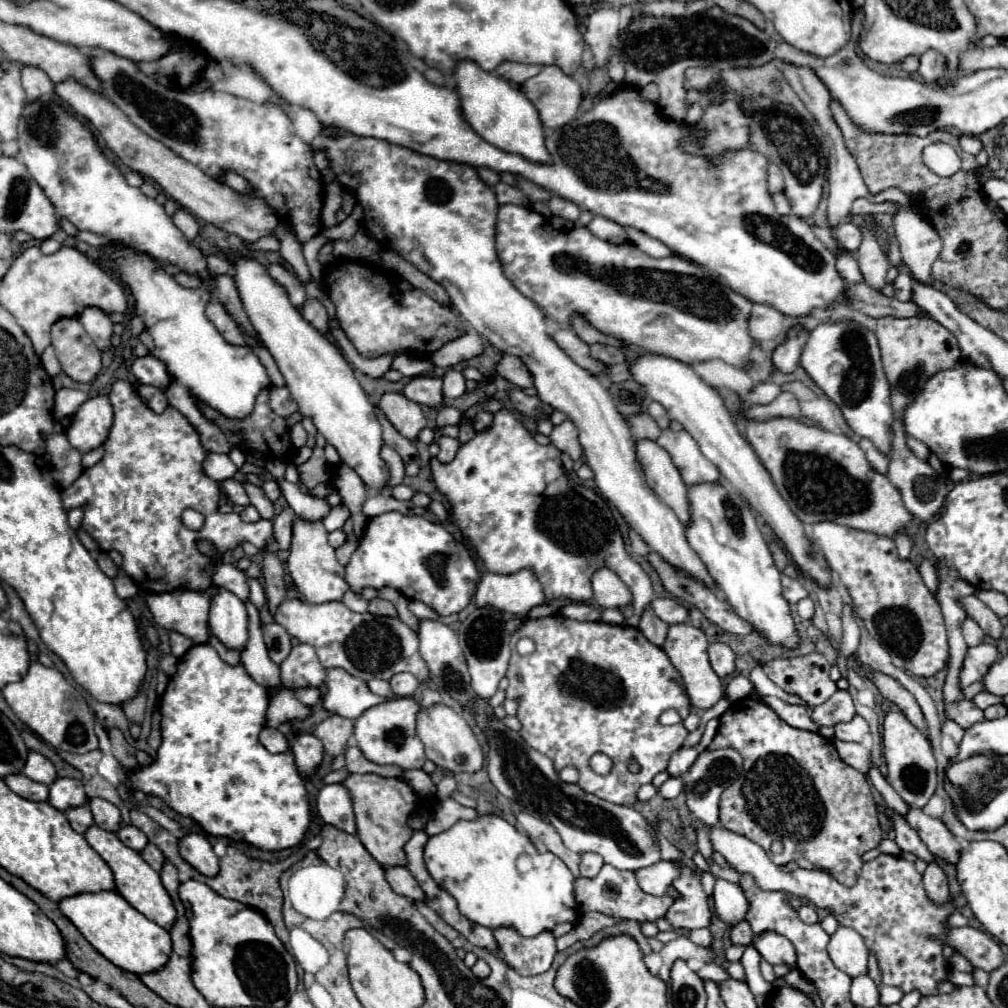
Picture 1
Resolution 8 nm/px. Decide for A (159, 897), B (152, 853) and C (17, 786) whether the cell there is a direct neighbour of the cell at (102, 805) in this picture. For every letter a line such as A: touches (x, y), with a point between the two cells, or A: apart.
A: touches (104, 829)
B: apart
C: apart

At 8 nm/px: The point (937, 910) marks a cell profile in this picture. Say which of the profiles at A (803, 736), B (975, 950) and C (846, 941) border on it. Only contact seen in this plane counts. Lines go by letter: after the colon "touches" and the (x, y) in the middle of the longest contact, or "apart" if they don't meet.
A: touches (754, 843)
B: touches (944, 934)
C: touches (859, 934)

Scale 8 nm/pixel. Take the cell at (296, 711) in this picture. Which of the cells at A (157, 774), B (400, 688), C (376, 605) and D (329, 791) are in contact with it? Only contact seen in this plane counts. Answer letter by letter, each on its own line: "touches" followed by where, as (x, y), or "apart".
A: touches (265, 711)
B: apart
C: apart
D: apart

